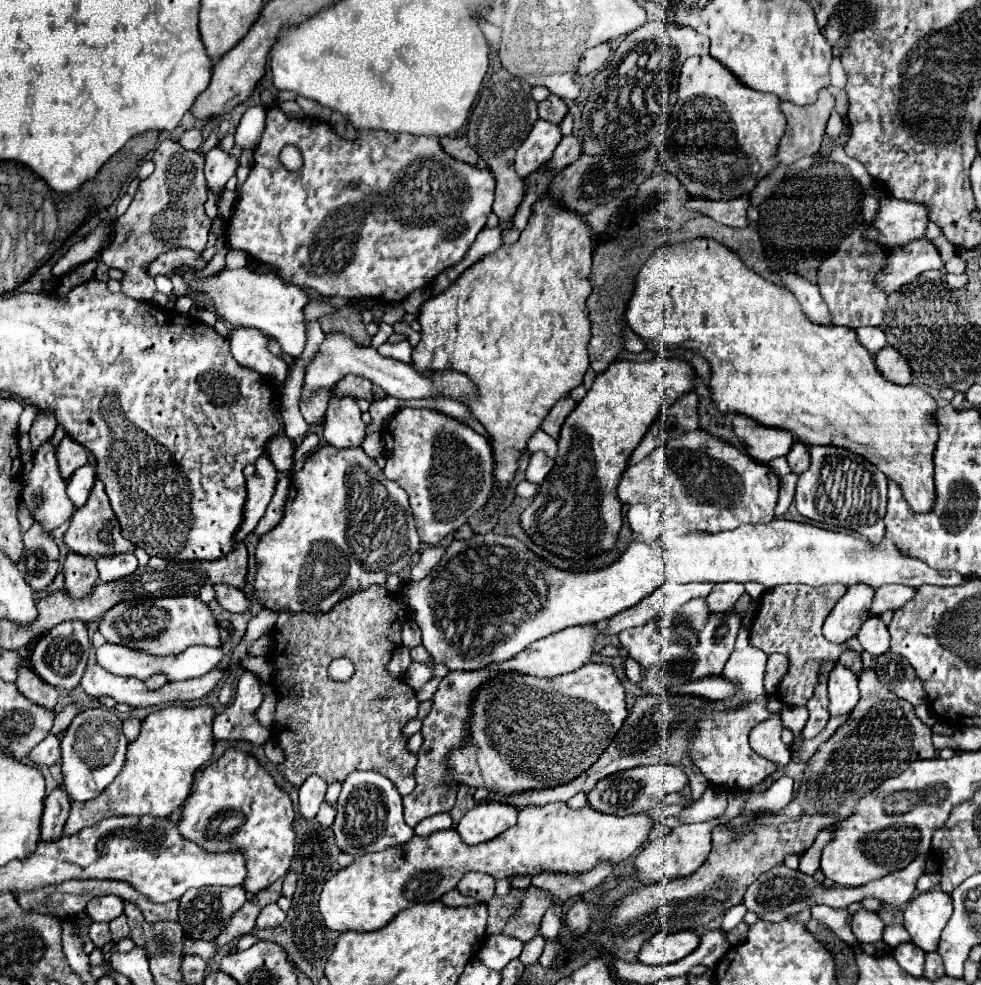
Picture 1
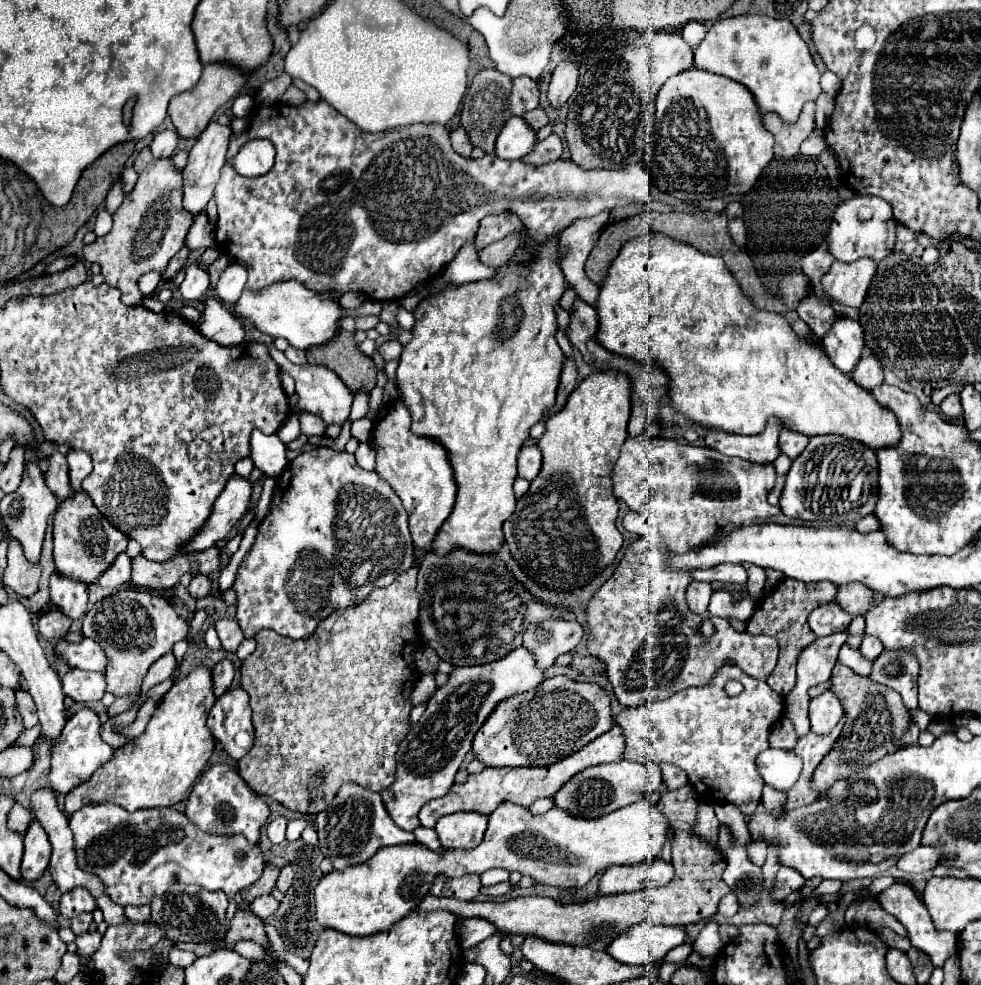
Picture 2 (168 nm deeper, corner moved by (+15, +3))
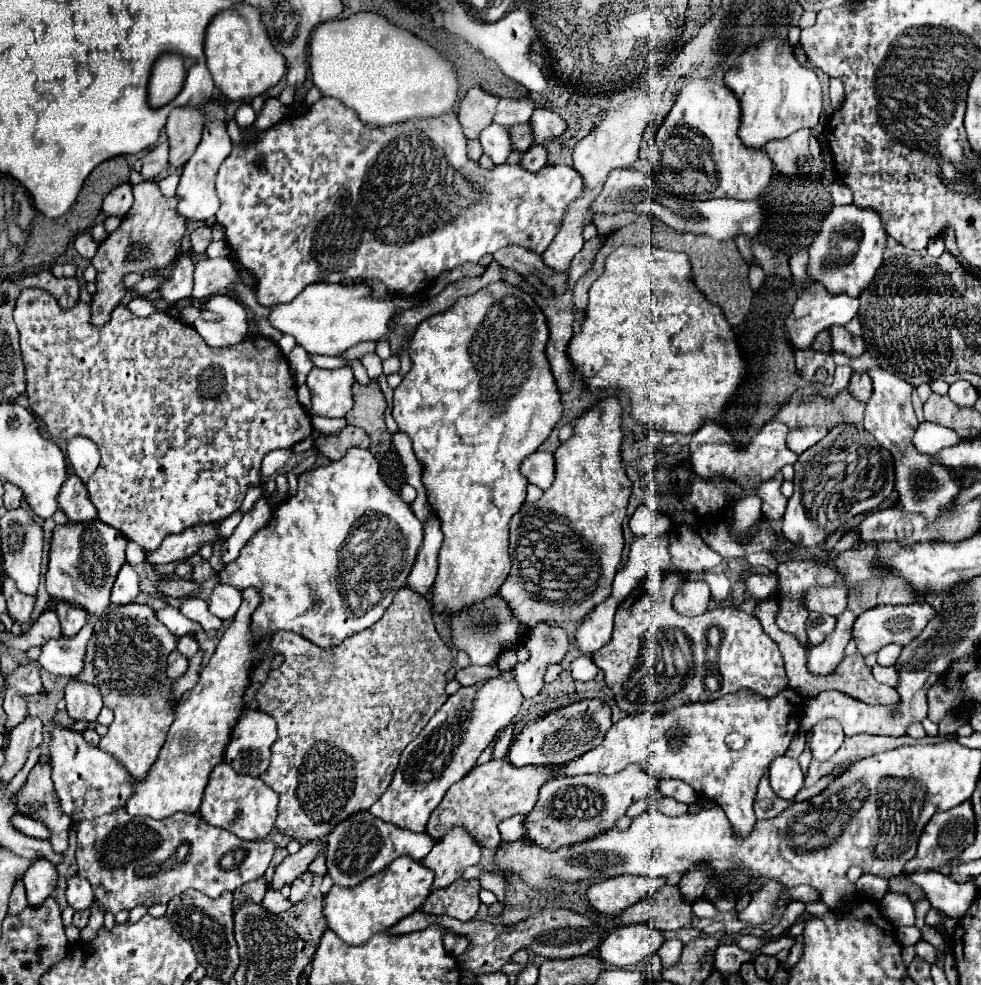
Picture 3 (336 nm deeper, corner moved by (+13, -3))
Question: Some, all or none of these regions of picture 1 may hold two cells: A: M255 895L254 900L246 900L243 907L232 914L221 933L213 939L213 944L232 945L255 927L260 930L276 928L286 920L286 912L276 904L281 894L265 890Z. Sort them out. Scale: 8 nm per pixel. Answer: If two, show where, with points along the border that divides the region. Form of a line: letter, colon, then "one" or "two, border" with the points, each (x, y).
A: two, border (275, 903), (268, 903), (259, 912), (254, 921), (255, 926)

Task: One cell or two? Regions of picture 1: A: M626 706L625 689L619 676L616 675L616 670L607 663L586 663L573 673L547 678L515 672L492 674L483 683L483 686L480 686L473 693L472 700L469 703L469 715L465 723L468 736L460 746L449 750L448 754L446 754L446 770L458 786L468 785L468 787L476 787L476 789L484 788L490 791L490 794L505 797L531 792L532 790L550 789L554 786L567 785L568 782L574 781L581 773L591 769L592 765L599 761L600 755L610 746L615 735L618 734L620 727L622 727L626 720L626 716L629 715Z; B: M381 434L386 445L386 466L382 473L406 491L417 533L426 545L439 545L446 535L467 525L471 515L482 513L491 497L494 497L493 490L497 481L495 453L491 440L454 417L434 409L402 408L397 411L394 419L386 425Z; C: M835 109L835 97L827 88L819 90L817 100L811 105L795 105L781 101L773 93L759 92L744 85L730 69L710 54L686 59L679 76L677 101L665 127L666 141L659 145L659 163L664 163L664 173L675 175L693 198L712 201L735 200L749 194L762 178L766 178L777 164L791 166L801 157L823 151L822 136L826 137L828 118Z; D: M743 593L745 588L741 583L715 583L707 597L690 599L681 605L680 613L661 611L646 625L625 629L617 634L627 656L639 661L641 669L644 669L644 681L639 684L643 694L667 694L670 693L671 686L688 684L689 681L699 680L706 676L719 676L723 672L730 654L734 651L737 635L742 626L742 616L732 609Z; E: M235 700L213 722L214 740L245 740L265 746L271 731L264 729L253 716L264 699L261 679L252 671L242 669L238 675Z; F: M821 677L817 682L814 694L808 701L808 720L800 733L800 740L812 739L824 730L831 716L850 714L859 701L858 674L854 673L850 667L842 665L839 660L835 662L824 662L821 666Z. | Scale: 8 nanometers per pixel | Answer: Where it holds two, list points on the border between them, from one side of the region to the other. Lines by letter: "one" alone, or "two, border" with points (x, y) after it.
A: one
B: one
C: two, border (781, 101), (779, 109), (784, 115), (786, 122), (774, 155), (777, 163)
D: two, border (705, 598), (707, 606), (713, 612), (731, 611)
E: one
F: two, border (835, 662), (826, 680), (830, 716)

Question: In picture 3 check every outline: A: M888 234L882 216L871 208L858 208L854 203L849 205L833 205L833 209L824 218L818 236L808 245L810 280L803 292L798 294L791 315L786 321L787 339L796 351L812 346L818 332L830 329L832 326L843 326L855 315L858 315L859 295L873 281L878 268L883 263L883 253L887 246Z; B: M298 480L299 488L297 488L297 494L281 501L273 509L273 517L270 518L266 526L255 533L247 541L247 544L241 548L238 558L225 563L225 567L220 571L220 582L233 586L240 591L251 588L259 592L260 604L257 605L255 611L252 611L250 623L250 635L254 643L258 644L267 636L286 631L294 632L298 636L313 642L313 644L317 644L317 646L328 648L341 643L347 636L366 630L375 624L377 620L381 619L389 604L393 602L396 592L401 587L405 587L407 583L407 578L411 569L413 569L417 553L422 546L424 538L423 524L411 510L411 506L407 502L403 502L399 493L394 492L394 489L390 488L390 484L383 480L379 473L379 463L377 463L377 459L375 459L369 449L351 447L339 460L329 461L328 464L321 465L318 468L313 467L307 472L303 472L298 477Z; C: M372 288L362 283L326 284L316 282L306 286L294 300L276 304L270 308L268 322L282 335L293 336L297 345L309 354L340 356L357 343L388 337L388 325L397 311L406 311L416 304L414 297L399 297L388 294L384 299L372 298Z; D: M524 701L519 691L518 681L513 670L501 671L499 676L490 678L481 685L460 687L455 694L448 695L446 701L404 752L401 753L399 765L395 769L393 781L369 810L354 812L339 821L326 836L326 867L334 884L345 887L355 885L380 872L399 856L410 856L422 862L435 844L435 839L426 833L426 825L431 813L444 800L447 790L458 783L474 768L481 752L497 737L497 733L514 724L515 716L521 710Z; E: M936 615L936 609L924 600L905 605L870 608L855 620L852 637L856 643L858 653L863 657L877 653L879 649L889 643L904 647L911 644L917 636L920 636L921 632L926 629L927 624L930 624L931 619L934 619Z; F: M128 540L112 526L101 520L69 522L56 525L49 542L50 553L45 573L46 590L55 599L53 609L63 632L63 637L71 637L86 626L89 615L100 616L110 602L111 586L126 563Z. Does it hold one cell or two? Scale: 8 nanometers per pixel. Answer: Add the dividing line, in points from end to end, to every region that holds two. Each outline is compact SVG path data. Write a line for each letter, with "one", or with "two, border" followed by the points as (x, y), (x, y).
A: two, border (810, 280), (820, 281), (832, 292), (846, 292), (857, 297)
B: one
C: one
D: two, border (368, 811), (384, 821), (391, 822), (399, 827), (425, 833)
E: one
F: two, border (55, 601), (63, 599), (70, 603), (77, 603), (86, 610), (88, 615)

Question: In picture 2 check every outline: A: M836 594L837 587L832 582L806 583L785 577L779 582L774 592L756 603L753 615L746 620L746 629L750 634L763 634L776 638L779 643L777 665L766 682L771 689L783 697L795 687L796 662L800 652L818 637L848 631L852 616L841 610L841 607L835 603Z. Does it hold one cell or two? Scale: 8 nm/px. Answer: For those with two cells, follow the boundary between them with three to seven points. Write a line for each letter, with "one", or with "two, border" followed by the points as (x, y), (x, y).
A: two, border (833, 601), (818, 605), (808, 614), (806, 619), (807, 625), (818, 636)

